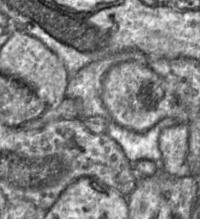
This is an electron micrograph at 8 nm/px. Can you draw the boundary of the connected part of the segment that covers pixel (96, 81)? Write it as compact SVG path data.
M130 49L91 62L69 78L65 96L80 102L81 118L102 116L110 120L110 114L101 98L103 79L111 67L130 61L148 65L144 53Z

